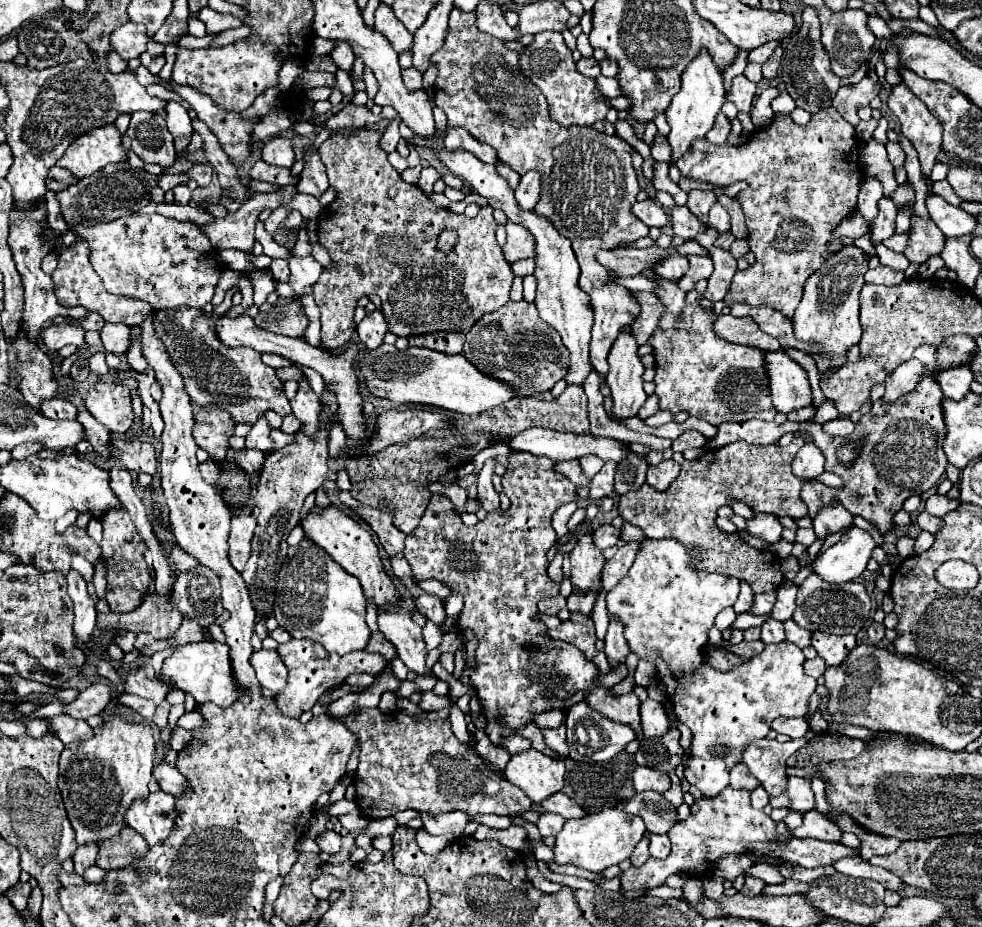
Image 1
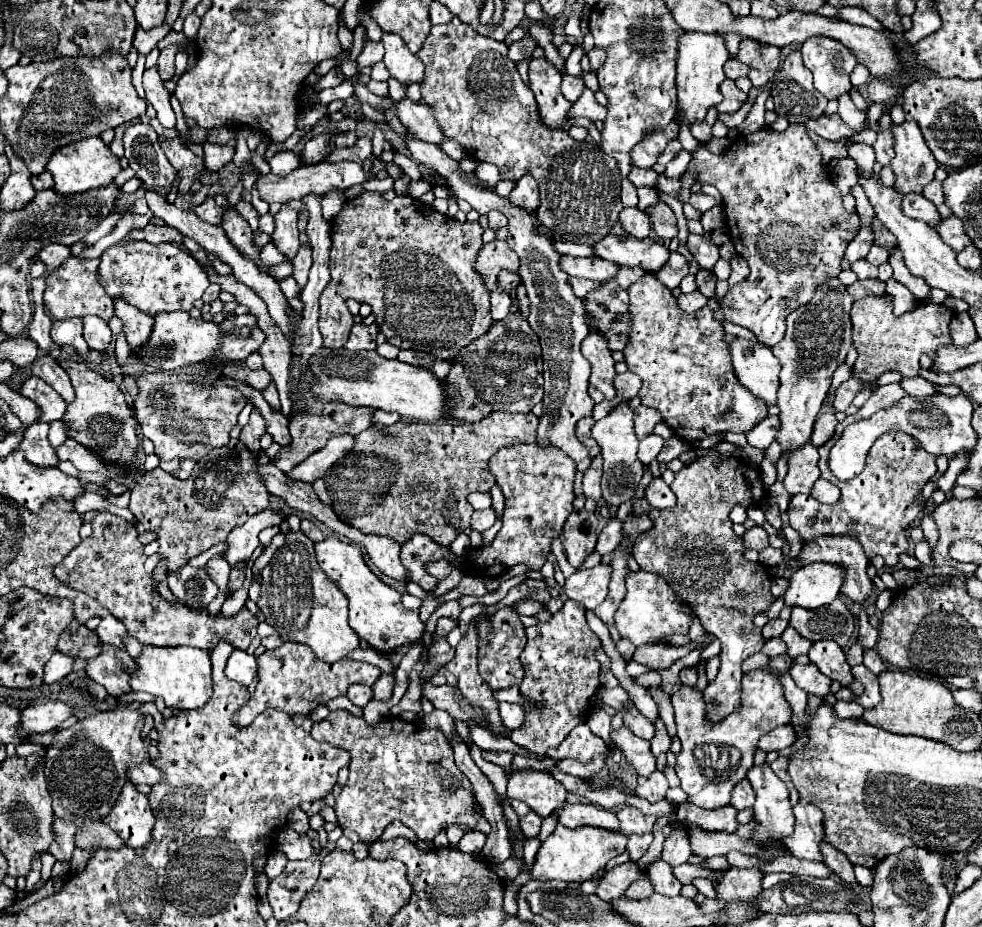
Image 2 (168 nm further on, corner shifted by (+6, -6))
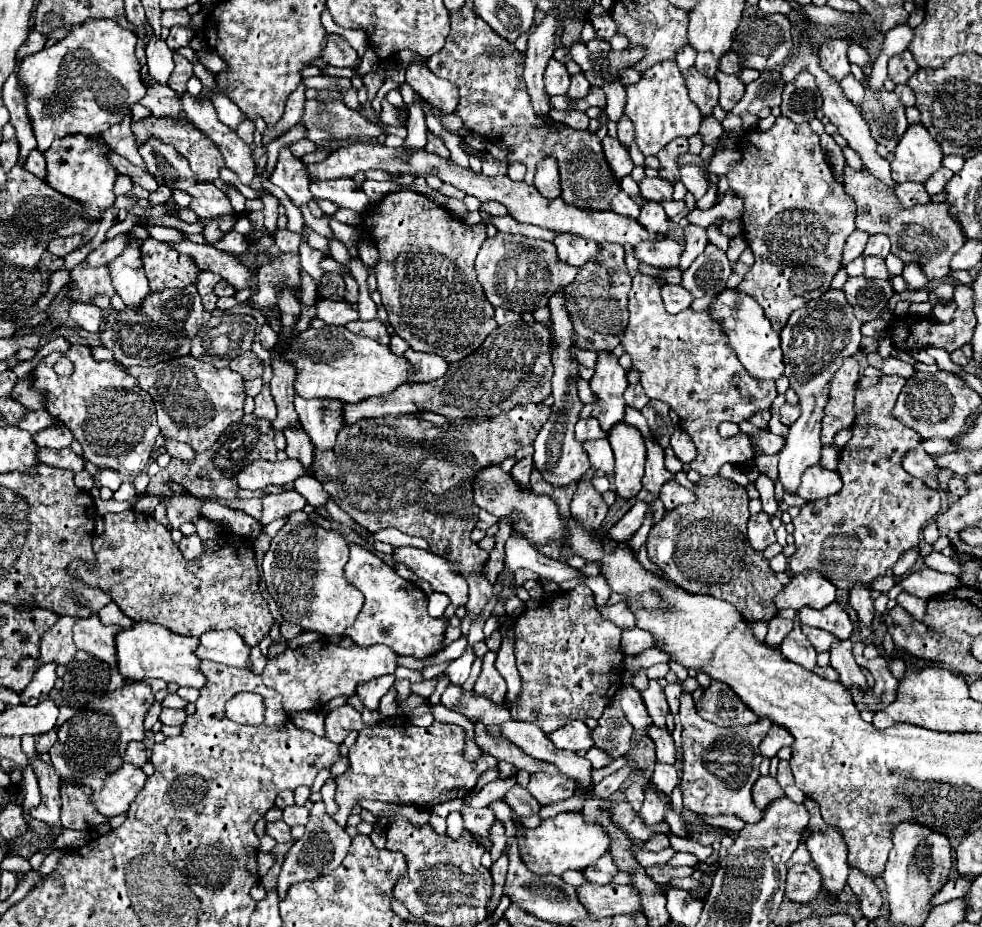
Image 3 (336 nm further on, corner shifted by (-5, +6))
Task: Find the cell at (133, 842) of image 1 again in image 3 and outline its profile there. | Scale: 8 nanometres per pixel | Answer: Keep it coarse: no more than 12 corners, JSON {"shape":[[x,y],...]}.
{"shape":[[61,781],[61,823],[91,831],[105,817],[89,787]]}

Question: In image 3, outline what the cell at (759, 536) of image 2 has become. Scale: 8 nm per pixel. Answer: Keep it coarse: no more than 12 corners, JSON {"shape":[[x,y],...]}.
{"shape":[[767,513],[751,515],[749,543],[763,551],[775,543]]}

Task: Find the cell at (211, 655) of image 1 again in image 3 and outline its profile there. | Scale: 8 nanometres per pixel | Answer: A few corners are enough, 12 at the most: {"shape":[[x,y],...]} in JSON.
{"shape":[[155,623],[117,633],[117,671],[201,689],[195,645]]}

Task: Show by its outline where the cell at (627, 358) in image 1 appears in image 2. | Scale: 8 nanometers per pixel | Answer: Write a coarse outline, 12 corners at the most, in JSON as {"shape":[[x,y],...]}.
{"shape":[[620,401],[592,427],[602,449],[602,497],[622,505],[636,495],[634,411]]}

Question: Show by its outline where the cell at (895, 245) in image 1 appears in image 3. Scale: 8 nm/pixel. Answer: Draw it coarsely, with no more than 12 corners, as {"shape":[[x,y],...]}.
{"shape":[[871,235],[863,257],[889,255],[889,237]]}

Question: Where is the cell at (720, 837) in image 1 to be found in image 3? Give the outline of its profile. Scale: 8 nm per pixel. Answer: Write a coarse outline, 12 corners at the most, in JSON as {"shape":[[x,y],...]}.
{"shape":[[611,855],[583,869],[589,883],[607,885],[617,873]]}

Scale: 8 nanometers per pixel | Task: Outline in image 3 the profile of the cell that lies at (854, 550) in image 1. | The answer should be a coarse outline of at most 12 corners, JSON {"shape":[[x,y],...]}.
{"shape":[[819,573],[791,577],[775,609],[823,609],[837,589]]}

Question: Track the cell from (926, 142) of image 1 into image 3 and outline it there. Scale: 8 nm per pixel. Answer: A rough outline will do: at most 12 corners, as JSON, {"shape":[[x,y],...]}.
{"shape":[[923,125],[895,147],[895,183],[925,183],[943,151]]}

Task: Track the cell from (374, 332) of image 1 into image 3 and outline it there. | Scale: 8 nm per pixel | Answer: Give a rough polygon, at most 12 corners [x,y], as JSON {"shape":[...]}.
{"shape":[[351,321],[351,333],[389,343],[387,327],[379,321]]}

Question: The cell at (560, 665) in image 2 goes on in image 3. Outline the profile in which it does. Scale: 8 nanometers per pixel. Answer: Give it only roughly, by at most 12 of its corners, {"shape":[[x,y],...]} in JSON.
{"shape":[[589,587],[515,619],[509,711],[597,727],[621,689],[621,629]]}

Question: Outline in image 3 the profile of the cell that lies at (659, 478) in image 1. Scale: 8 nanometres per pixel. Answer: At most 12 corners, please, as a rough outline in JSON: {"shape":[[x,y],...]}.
{"shape":[[677,481],[661,487],[665,509],[677,509],[695,501],[695,493]]}

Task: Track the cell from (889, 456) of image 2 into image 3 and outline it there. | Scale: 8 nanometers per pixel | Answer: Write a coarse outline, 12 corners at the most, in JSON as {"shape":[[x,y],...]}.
{"shape":[[903,377],[857,391],[843,489],[793,519],[791,575],[871,585],[939,491],[901,467]]}

